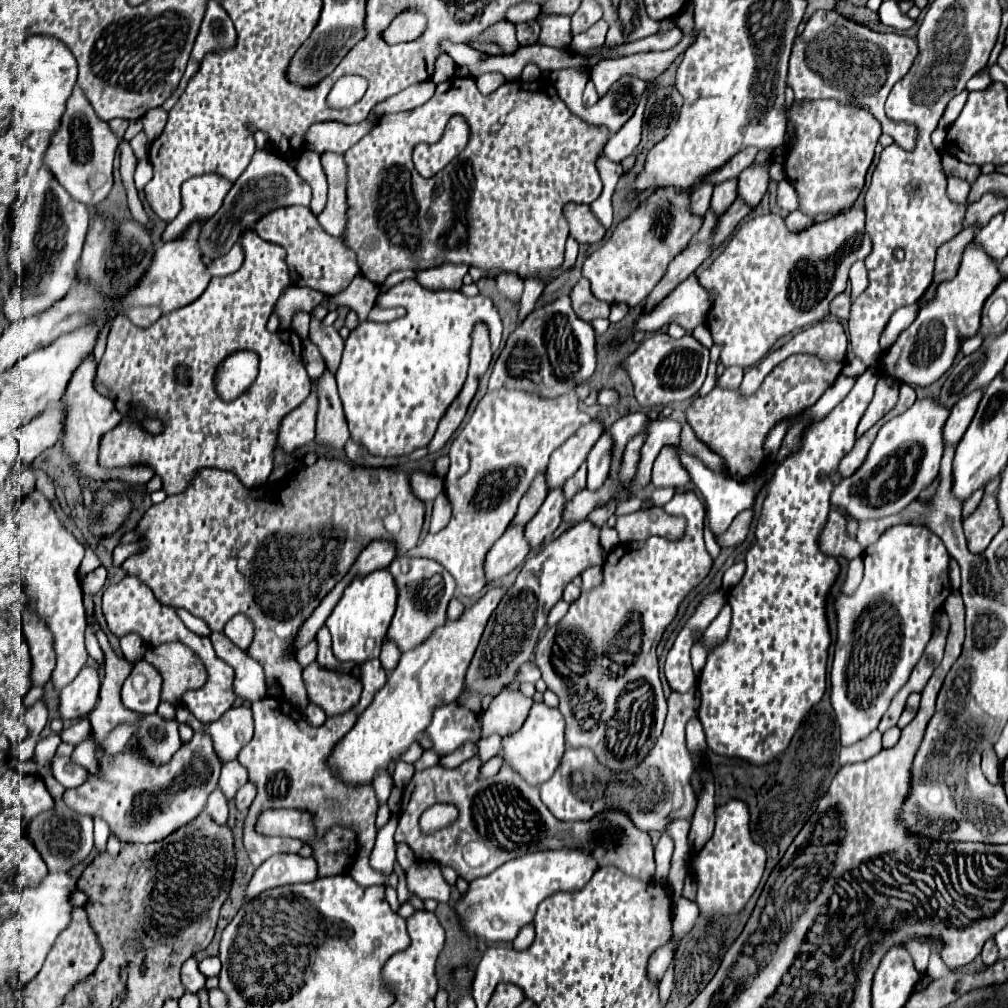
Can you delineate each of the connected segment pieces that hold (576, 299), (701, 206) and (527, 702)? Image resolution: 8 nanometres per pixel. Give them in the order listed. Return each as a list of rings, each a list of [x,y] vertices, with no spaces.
[[[580,278],[578,284],[572,288],[570,300],[572,300],[572,310],[580,320],[590,322],[594,318],[608,318],[610,314],[610,304],[602,300],[594,300],[590,292],[590,282],[586,278]]]
[[[702,184],[700,188],[696,188],[690,196],[690,212],[694,216],[704,216],[706,210],[710,208],[710,196],[712,196],[712,184]]]
[[[514,688],[504,690],[486,708],[482,716],[480,738],[488,738],[492,734],[508,736],[518,732],[518,728],[522,728],[530,712],[530,706],[532,706],[532,700],[526,698],[520,690],[514,690]]]

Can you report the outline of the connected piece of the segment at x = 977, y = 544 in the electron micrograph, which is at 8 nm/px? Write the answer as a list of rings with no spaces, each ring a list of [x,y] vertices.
[[[984,496],[978,508],[962,524],[968,540],[968,550],[970,552],[986,550],[990,540],[996,536],[996,532],[1003,525],[996,496]]]

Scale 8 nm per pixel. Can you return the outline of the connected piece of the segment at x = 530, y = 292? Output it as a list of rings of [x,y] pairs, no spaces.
[[[528,276],[526,280],[524,280],[524,294],[522,294],[522,306],[520,306],[520,316],[518,316],[518,320],[522,320],[522,318],[526,318],[532,310],[534,310],[534,306],[536,306],[536,300],[540,298],[540,294],[544,292],[544,278],[540,278],[540,276]]]

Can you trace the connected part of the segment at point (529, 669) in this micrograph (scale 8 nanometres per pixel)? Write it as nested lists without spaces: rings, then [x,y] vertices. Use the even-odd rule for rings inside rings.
[[[528,662],[528,664],[524,664],[522,668],[520,668],[520,676],[518,676],[518,680],[520,682],[536,682],[536,680],[540,680],[540,672],[538,672],[538,668],[532,664],[532,662]]]

